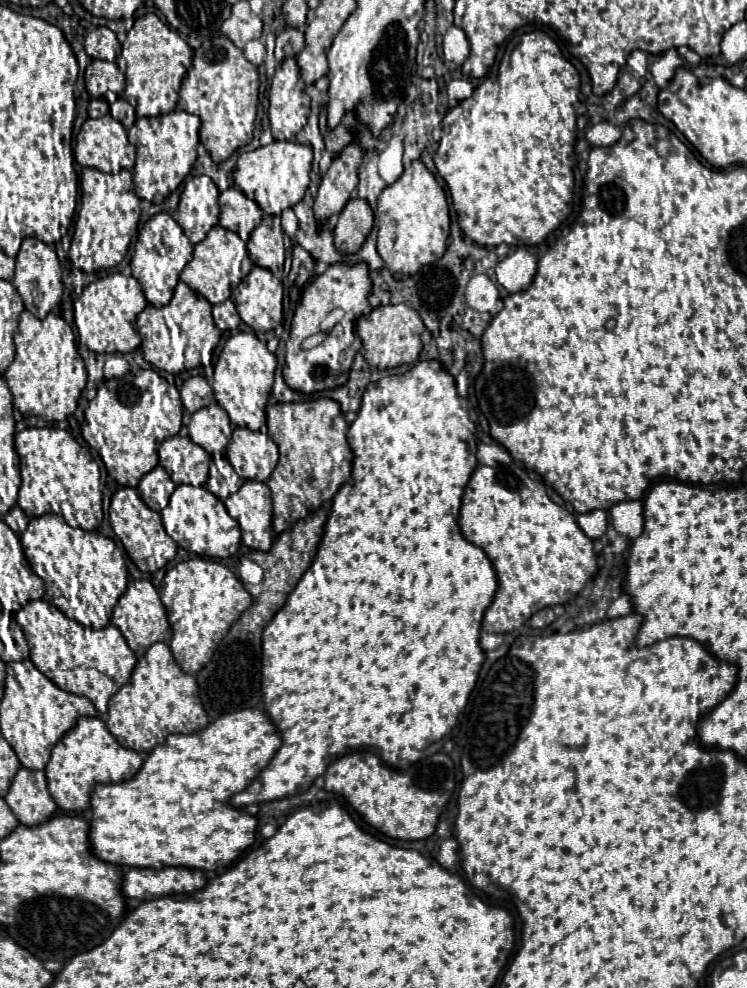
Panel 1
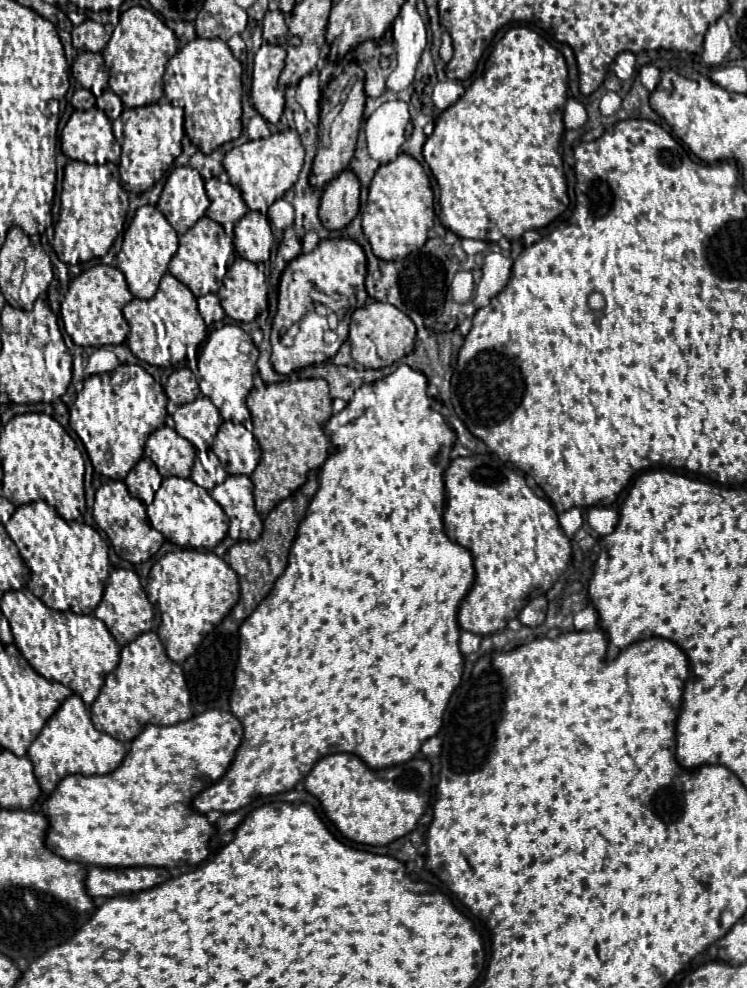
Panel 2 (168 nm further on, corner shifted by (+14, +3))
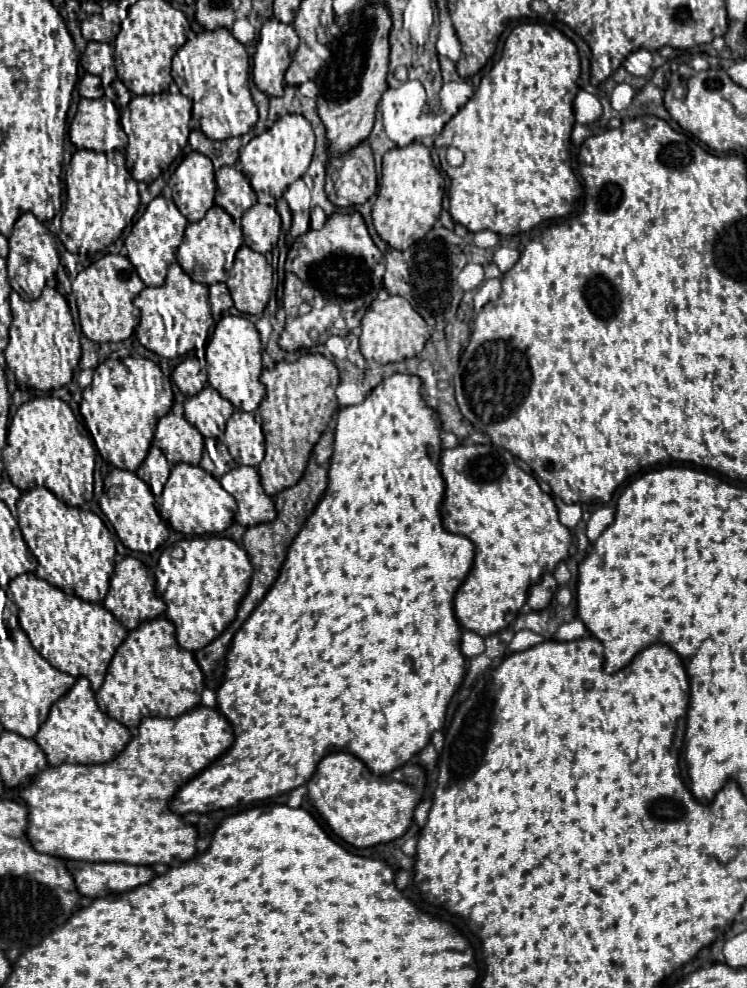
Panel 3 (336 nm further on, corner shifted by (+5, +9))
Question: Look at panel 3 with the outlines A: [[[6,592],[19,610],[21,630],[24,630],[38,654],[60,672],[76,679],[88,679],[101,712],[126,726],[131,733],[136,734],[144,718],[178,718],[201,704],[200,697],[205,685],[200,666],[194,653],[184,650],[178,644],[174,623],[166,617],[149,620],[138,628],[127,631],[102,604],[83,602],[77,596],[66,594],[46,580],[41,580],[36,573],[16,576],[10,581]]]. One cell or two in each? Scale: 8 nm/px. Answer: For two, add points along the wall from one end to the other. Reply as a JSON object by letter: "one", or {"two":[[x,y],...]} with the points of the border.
{"A":{"two":[[129,631],[112,655],[103,681],[94,692]]}}

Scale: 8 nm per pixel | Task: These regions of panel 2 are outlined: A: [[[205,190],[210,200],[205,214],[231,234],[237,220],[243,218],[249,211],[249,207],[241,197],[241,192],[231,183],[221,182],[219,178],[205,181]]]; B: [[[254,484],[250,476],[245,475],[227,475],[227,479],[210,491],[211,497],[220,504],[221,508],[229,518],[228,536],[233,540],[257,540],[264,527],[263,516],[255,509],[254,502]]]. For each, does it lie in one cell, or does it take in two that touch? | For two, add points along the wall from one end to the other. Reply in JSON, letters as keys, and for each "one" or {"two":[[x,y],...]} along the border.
{"A":"one","B":"one"}

